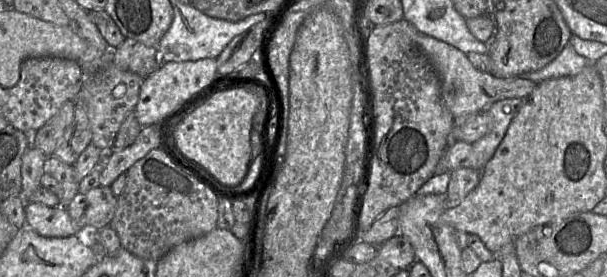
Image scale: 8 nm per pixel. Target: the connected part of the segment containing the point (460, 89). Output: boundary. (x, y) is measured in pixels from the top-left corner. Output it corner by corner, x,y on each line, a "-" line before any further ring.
422,32
417,34
417,47
432,63
441,83
442,99
459,125
464,124
468,118
486,110
497,101
526,97
537,85
526,78
498,78
491,74
477,71
465,53

